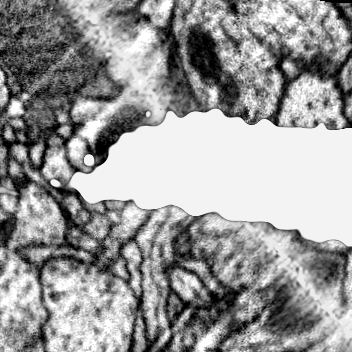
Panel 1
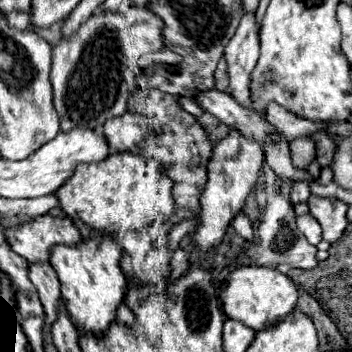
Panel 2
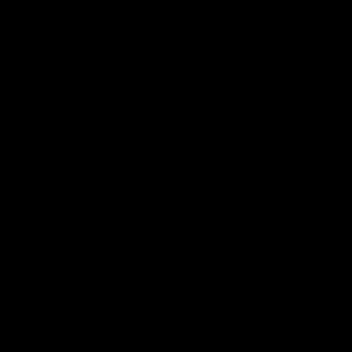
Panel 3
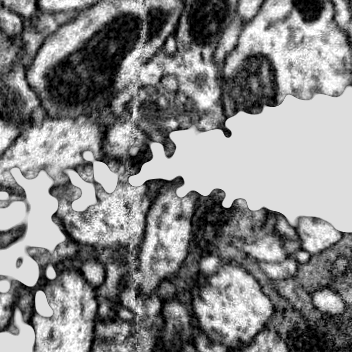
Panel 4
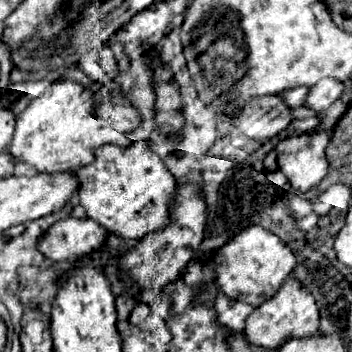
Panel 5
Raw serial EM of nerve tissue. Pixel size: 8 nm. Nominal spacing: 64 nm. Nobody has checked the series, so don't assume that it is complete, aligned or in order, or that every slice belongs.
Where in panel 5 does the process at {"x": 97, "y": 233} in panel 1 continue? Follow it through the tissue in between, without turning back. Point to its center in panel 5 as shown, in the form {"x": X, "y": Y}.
{"x": 296, "y": 97}

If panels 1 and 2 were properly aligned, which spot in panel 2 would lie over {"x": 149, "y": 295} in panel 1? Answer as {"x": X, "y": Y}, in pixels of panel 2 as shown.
{"x": 248, "y": 82}

